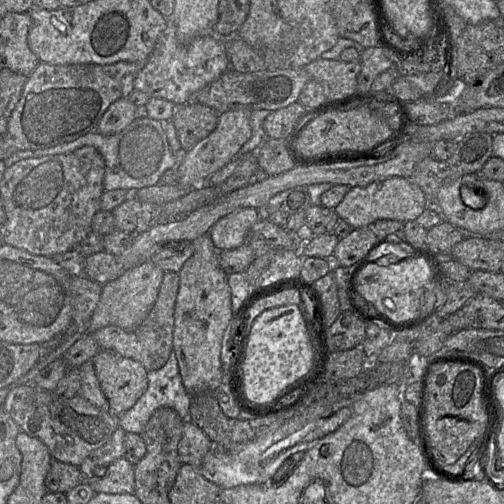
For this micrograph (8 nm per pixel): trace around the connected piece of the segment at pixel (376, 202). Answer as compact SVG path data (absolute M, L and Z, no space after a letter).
M389 177L363 187L352 187L335 207L337 216L354 229L372 228L377 220L415 221L430 205L429 199L409 178Z

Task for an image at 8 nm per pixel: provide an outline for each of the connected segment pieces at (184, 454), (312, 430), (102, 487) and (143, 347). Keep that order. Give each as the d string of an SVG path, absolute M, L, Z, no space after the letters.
M185 420L178 445L178 456L181 464L191 464L199 468L205 455L213 448L213 443L203 430L192 421Z
M344 406L328 418L310 421L301 429L276 443L276 445L282 444L282 451L284 451L293 447L297 443L318 441L319 439L338 429L346 420L350 418L350 416L350 406Z
M125 457L112 462L103 477L85 479L95 493L134 494L134 467Z
M165 272L158 297L146 319L132 332L109 325L91 333L101 350L115 353L133 359L147 371L158 370L167 362L173 350L174 309L180 286L180 277L177 272Z

